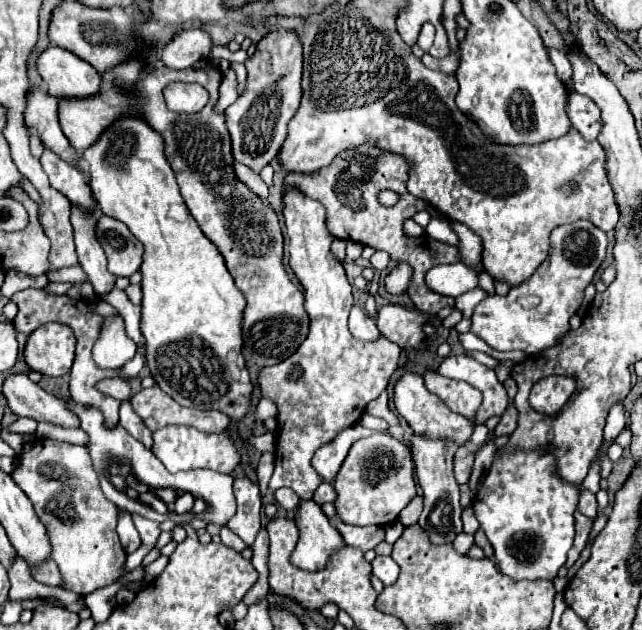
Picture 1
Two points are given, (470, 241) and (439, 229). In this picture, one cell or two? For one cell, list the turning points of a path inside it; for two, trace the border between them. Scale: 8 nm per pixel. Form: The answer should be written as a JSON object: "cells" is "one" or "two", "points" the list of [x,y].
{"cells":"two","points":[[447,219],[447,221],[450,223],[450,226],[454,229],[454,232],[456,232],[456,234],[458,235],[458,247]]}

